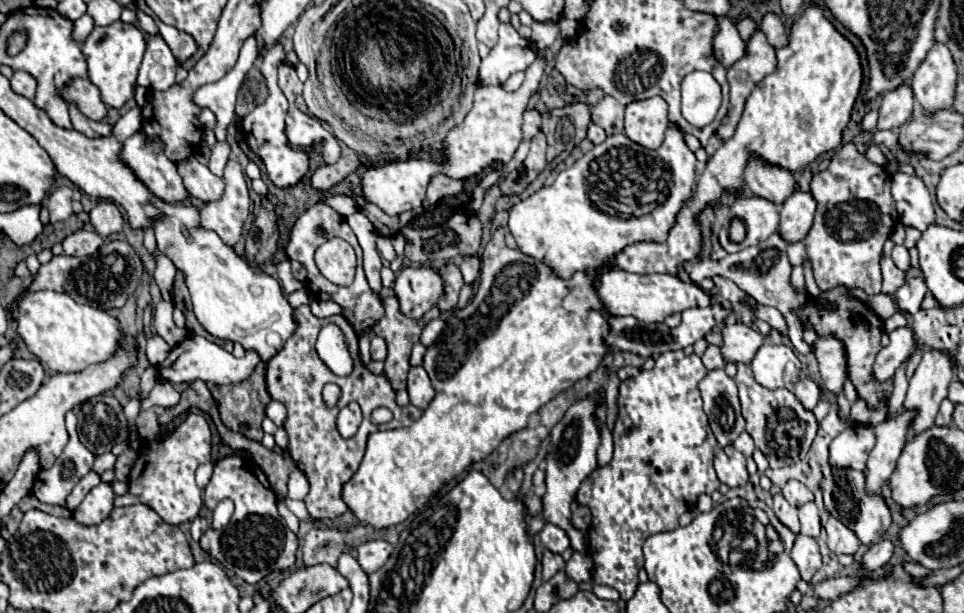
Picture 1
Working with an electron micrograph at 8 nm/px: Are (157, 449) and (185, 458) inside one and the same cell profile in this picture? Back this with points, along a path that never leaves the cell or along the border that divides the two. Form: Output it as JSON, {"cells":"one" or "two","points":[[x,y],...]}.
{"cells":"one","points":[[170,456]]}

